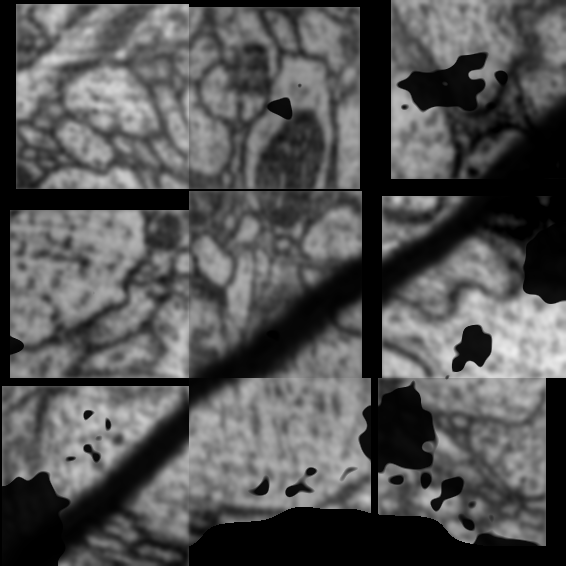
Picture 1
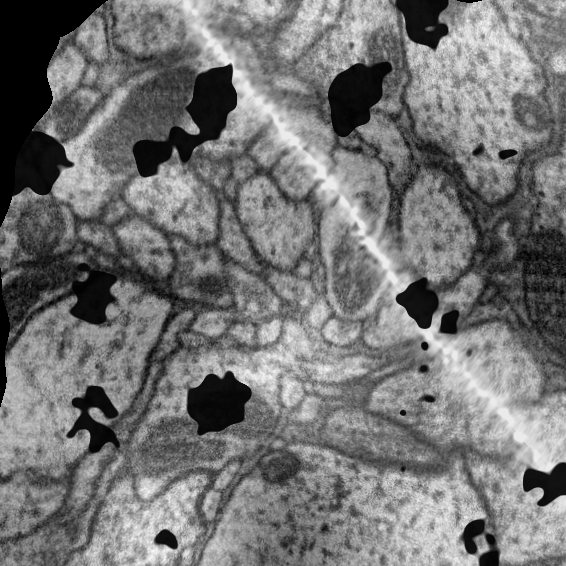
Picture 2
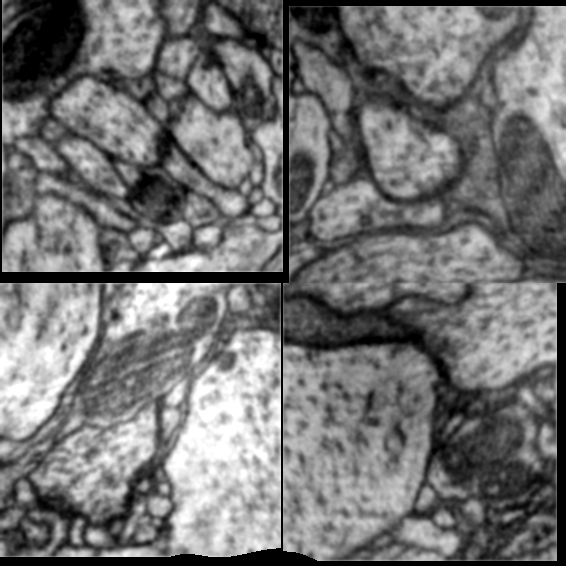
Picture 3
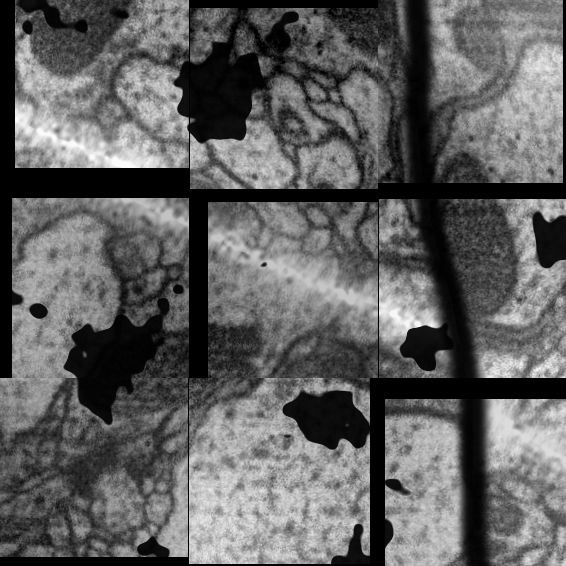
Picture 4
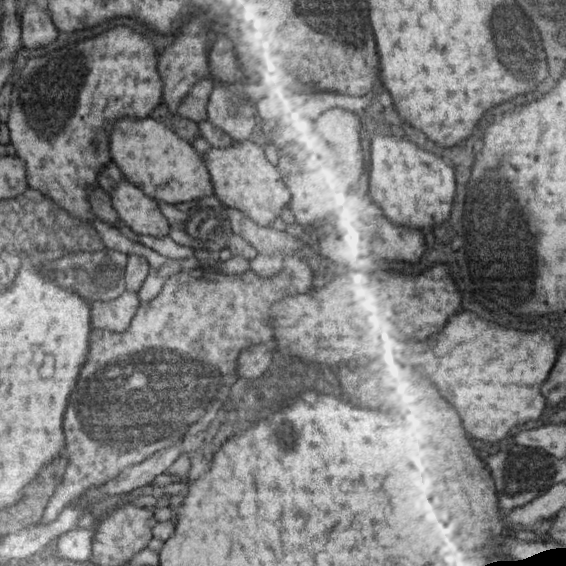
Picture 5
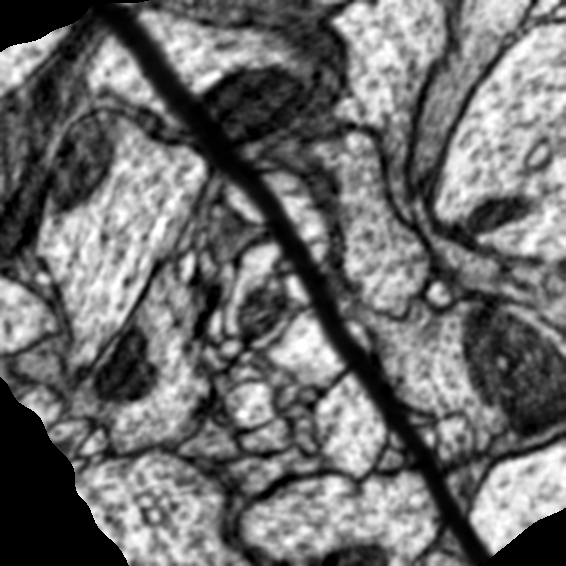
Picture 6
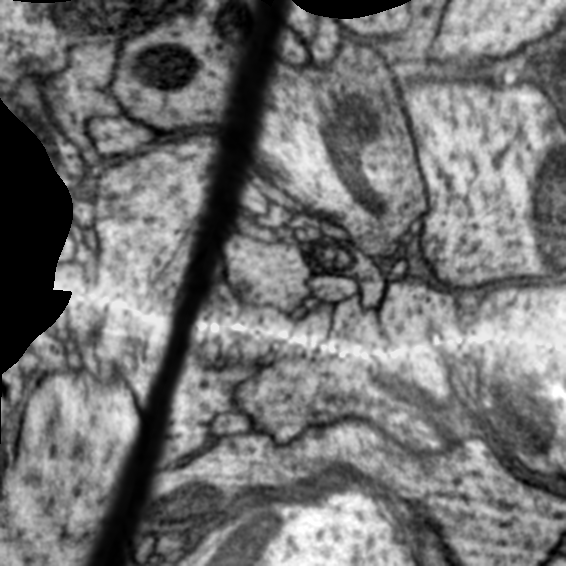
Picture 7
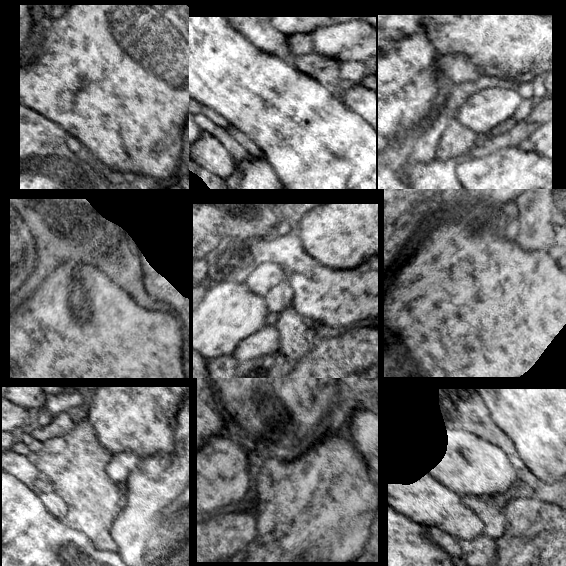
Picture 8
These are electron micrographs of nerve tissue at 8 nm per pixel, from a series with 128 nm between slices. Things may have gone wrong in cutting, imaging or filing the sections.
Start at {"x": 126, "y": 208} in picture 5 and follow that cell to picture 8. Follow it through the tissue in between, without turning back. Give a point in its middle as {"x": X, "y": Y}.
{"x": 349, "y": 42}

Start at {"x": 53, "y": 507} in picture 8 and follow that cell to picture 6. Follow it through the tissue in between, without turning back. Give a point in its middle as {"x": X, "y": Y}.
{"x": 455, "y": 439}

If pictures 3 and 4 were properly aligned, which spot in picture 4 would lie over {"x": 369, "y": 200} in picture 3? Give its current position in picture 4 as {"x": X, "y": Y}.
{"x": 401, "y": 213}

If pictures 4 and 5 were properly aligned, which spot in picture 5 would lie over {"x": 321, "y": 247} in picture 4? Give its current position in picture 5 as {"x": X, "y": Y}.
{"x": 286, "y": 253}

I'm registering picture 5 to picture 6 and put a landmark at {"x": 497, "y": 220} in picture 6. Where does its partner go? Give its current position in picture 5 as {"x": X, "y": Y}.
{"x": 269, "y": 458}

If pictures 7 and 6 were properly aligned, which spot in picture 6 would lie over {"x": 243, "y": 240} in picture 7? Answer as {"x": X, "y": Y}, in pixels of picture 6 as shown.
{"x": 311, "y": 363}

